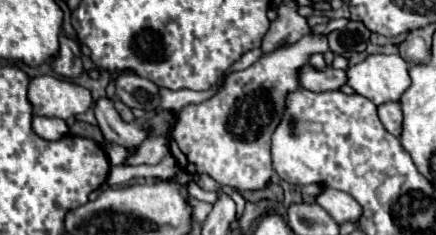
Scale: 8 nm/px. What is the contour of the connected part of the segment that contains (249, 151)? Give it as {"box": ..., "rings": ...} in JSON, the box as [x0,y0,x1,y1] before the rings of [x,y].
{"box":[170,35,326,189],"rings":[[[306,35],[294,45],[262,55],[244,71],[230,73],[220,93],[200,105],[186,105],[170,133],[170,153],[178,167],[196,175],[206,173],[220,185],[234,189],[262,189],[272,175],[270,133],[282,117],[282,105],[288,91],[298,89],[298,69],[310,53],[326,53],[324,35]]]}

